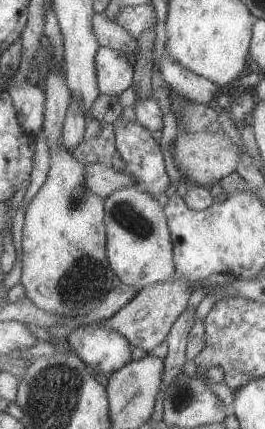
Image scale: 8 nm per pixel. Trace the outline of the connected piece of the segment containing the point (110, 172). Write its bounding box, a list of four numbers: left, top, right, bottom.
[85,163,135,197]

